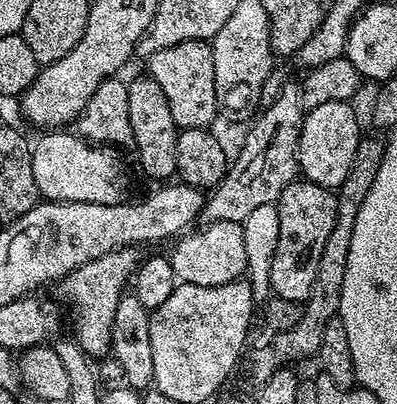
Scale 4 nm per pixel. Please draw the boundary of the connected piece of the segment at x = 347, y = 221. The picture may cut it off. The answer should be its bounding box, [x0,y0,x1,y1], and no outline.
[250,152,381,381]

